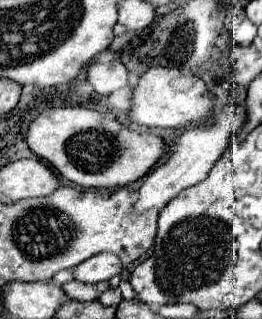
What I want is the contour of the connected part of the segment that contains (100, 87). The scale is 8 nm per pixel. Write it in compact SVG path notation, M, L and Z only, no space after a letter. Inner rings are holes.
M91 62L87 66L87 82L97 94L111 94L129 84L127 70L121 62Z

